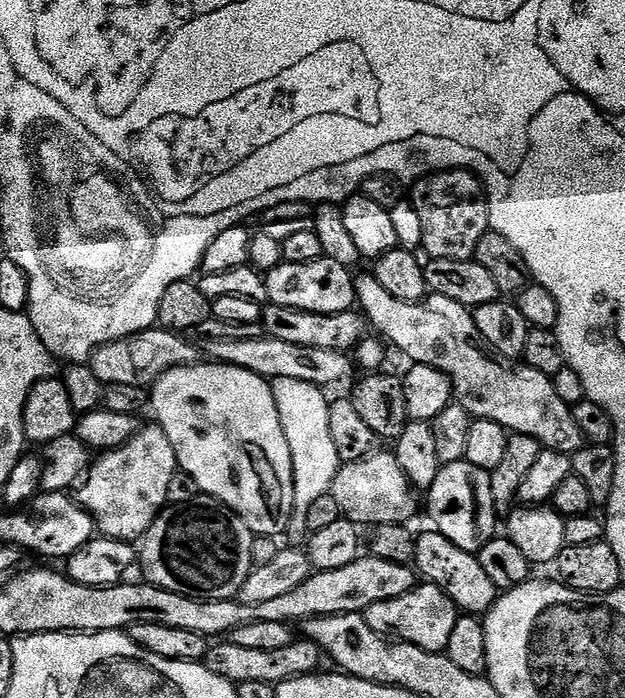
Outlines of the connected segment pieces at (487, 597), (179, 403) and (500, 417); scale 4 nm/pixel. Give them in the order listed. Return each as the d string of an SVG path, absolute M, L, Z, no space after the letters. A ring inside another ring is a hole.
M429 530L415 537L416 555L414 567L421 577L429 584L437 584L448 595L457 609L464 614L486 614L496 603L498 589L486 570L482 570L477 553L462 550L462 546L454 546L450 538L446 538L435 530Z
M183 364L166 370L151 385L150 408L156 411L155 423L170 438L170 446L174 446L179 471L190 474L205 497L238 513L256 536L276 538L279 532L287 533L294 506L294 470L269 381L229 364Z
M375 275L355 277L356 281L356 304L359 311L363 312L365 320L373 329L381 332L389 345L393 344L404 356L409 356L412 364L425 364L442 370L451 378L453 397L455 401L471 414L473 419L490 420L498 422L508 431L515 435L530 436L539 441L547 448L568 455L578 451L585 444L585 438L578 424L574 422L571 405L562 401L551 377L534 370L523 362L517 362L498 354L498 350L485 345L482 334L478 334L478 326L474 326L472 309L462 306L458 302L450 302L450 298L442 298L435 294L429 294L417 304L404 302L394 298L394 294L378 282Z

